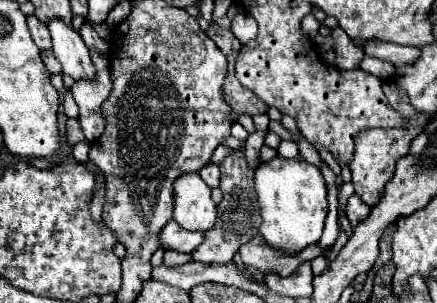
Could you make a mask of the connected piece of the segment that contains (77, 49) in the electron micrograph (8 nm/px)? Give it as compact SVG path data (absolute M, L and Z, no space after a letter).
M55 18L49 22L49 32L53 38L53 54L63 66L63 74L73 80L95 80L95 66L89 56L89 48L81 40L79 32Z

